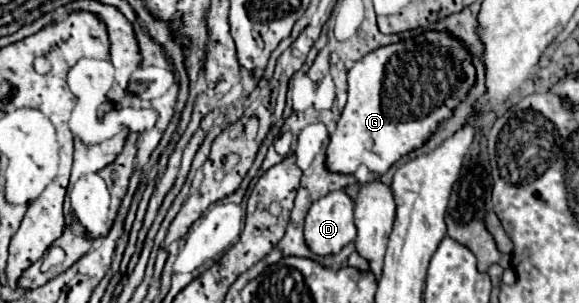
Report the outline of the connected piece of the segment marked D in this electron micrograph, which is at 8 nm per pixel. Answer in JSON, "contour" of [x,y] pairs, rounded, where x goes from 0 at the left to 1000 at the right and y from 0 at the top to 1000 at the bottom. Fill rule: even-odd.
{"contour":[[[575,630],[541,663],[527,716],[527,795],[544,842],[589,828],[613,789],[610,657],[596,630]]]}

